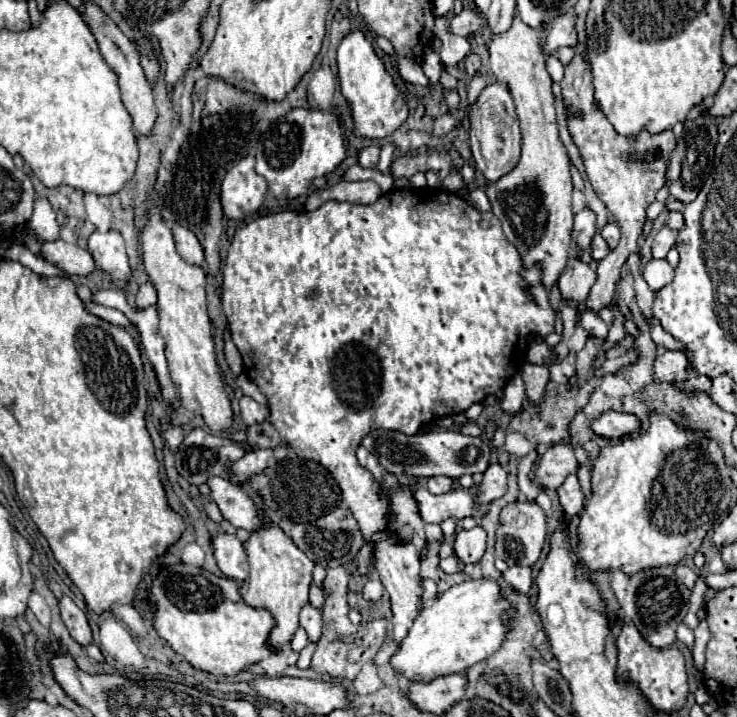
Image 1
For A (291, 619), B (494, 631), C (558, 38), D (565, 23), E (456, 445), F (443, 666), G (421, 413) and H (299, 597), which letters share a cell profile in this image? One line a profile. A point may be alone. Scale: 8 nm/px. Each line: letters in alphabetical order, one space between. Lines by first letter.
A H
B F
C D
E
G

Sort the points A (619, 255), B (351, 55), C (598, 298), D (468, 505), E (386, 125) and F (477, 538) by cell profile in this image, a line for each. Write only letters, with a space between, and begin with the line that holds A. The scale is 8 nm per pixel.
A C
B E
D
F

